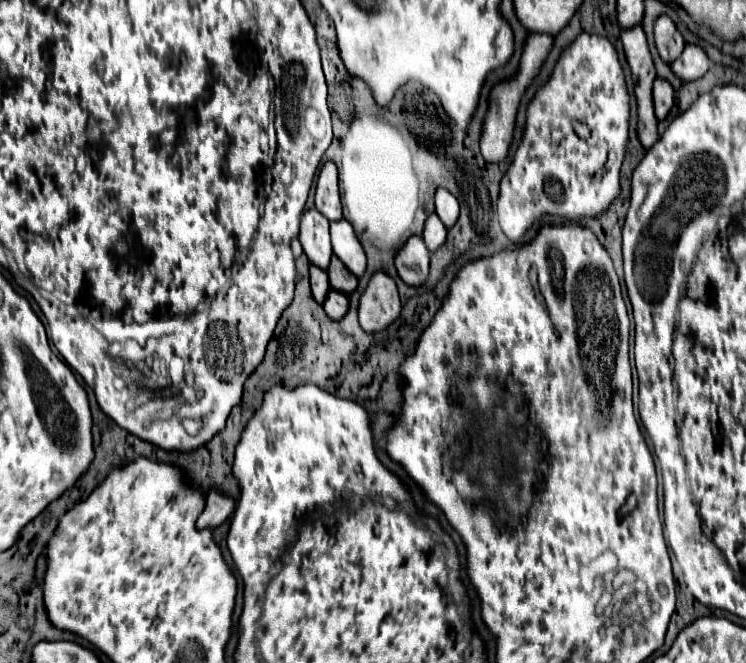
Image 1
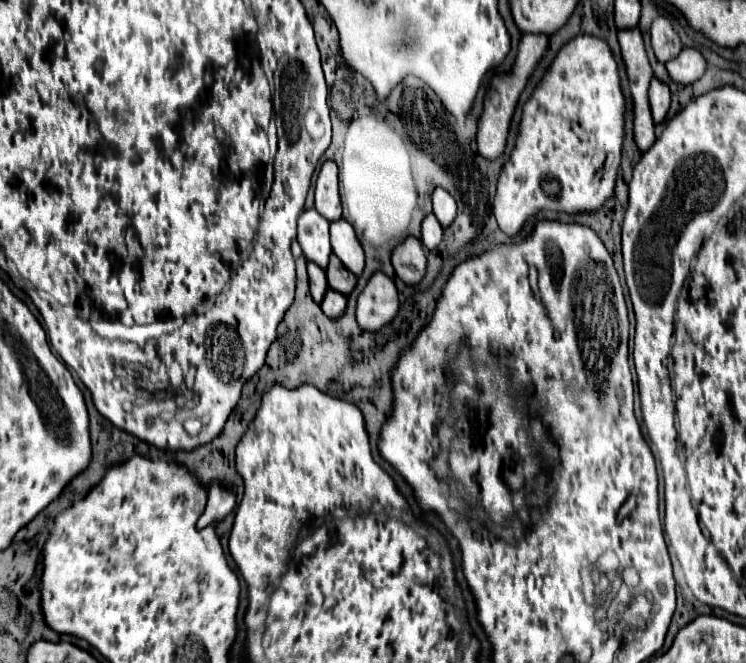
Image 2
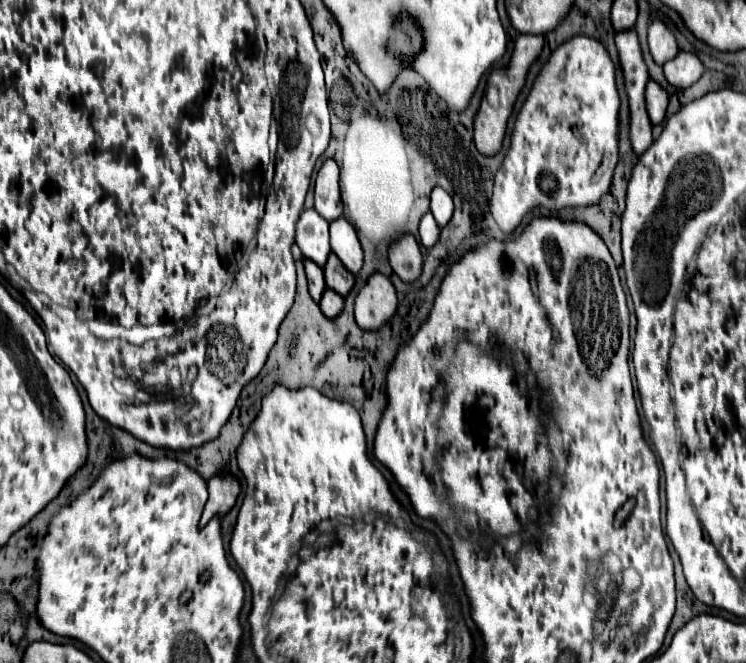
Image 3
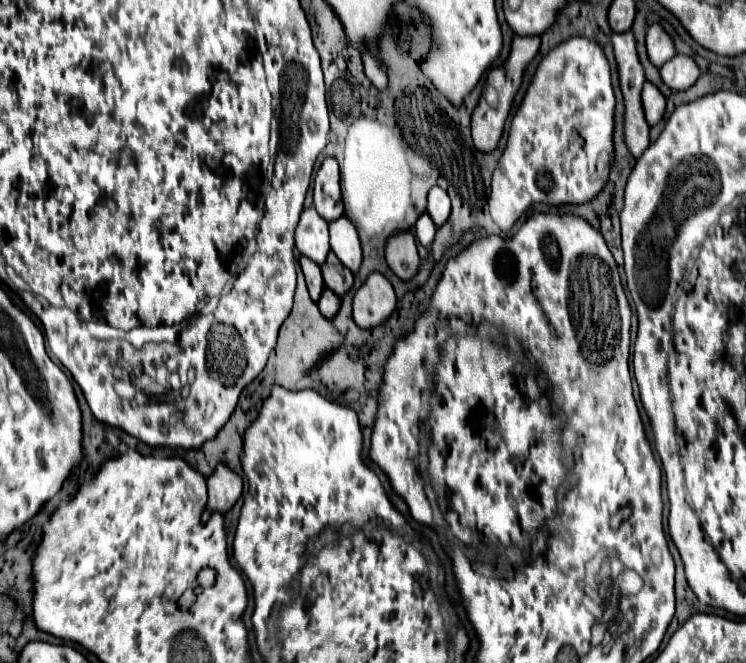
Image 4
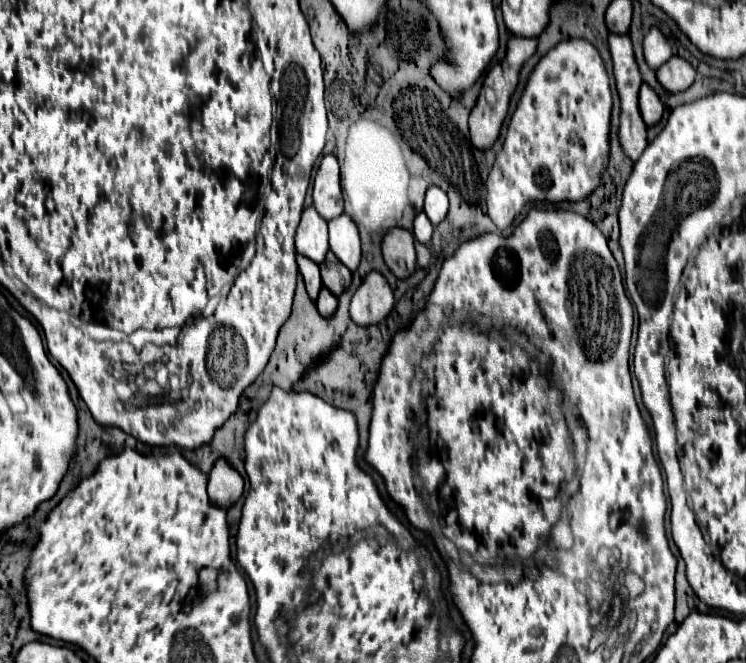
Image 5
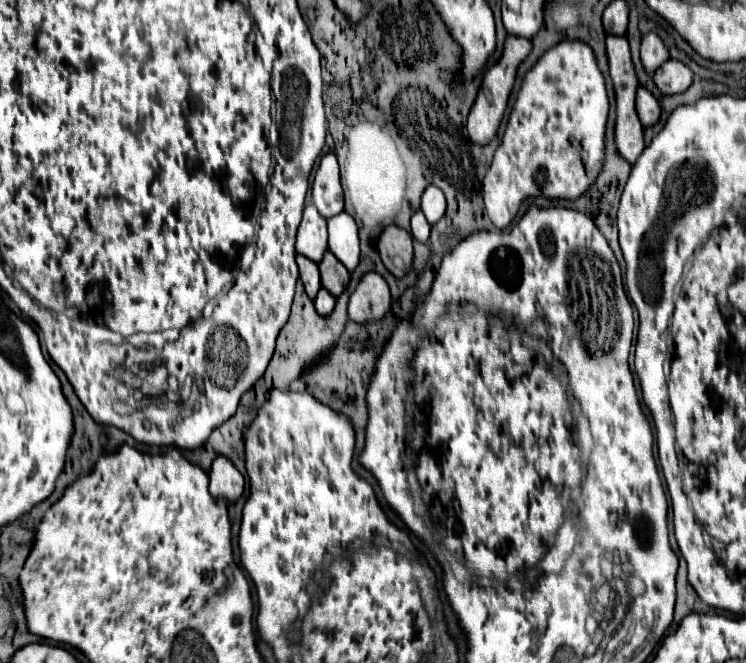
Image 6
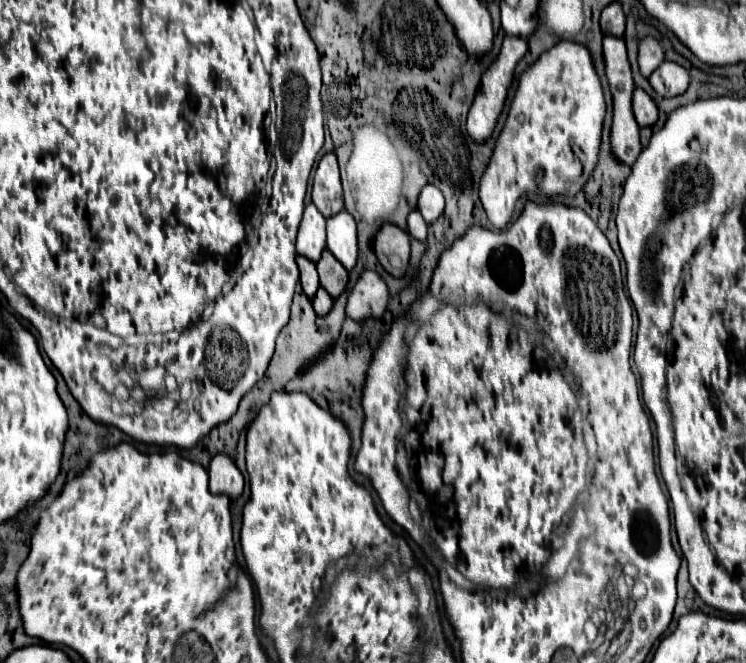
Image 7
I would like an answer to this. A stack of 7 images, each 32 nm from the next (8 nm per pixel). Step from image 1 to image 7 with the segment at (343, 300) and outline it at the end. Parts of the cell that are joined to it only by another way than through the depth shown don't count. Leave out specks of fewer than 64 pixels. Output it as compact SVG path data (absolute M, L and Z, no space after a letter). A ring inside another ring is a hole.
M320 288L316 292L316 298L312 300L312 306L314 306L314 310L316 310L318 316L326 316L332 310L332 306L334 306L334 298L324 288Z

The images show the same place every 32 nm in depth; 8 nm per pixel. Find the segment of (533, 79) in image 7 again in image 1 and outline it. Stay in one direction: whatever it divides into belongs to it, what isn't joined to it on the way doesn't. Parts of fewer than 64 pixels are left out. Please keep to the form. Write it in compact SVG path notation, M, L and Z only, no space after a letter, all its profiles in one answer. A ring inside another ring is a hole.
M582 32L560 56L550 80L536 92L528 106L526 132L516 156L502 178L498 220L512 242L520 242L528 230L546 214L568 220L600 218L620 196L620 168L628 144L630 94L616 46L598 34Z

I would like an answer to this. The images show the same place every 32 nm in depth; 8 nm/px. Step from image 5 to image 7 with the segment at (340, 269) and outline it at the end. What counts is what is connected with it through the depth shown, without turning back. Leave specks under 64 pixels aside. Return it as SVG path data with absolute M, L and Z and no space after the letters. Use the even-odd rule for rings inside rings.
M328 250L322 252L322 258L316 264L316 268L318 268L318 274L320 274L322 288L332 298L338 298L342 294L342 290L346 288L346 284L348 284L348 270Z

